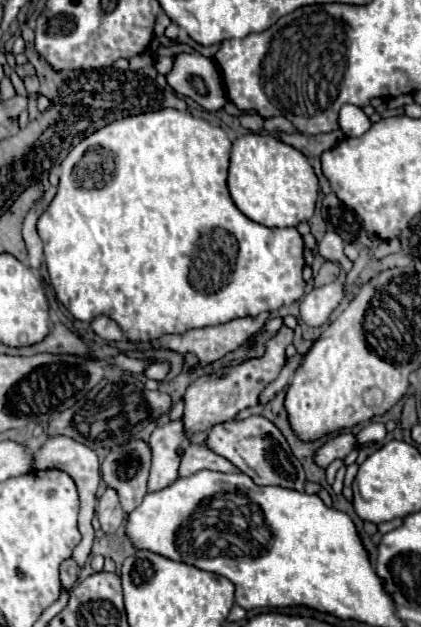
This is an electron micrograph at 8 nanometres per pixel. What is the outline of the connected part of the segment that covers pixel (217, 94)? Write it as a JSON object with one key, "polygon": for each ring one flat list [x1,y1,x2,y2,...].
{"polygon":[[195,53,175,57,175,67,167,75,167,83,181,95,191,97,207,111,217,111,227,103,221,73,213,59]]}

